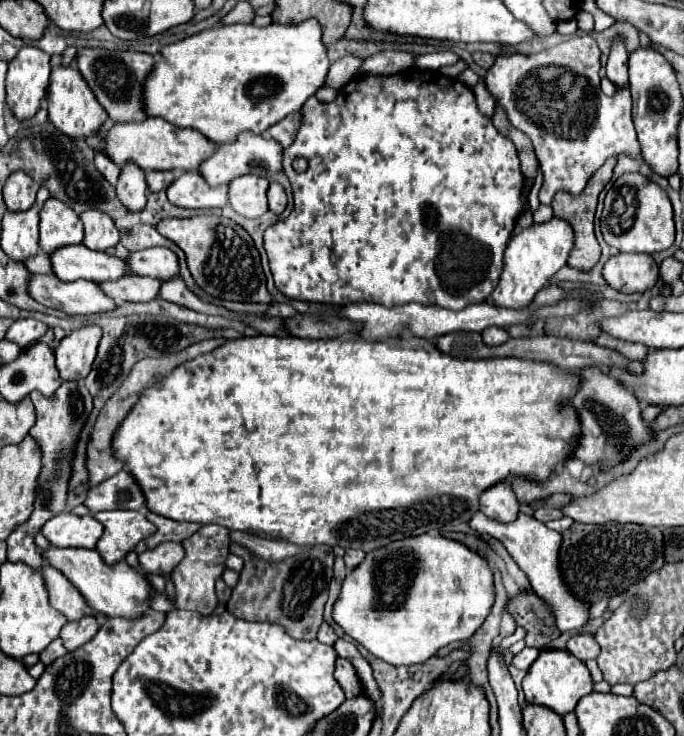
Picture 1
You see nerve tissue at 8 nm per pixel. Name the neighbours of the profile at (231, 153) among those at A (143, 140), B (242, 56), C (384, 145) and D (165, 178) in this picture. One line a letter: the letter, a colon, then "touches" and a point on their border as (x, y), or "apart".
A: touches (205, 158)
B: touches (239, 133)
C: touches (281, 159)
D: apart

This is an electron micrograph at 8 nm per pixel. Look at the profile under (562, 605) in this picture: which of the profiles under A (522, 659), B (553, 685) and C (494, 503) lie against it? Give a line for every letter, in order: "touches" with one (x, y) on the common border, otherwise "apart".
A: apart
B: apart
C: touches (497, 519)

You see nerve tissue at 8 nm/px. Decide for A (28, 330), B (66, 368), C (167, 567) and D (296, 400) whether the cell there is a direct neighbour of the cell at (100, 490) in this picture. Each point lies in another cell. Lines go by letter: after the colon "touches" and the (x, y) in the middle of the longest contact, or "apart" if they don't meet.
A: apart
B: apart
C: apart
D: touches (137, 486)

